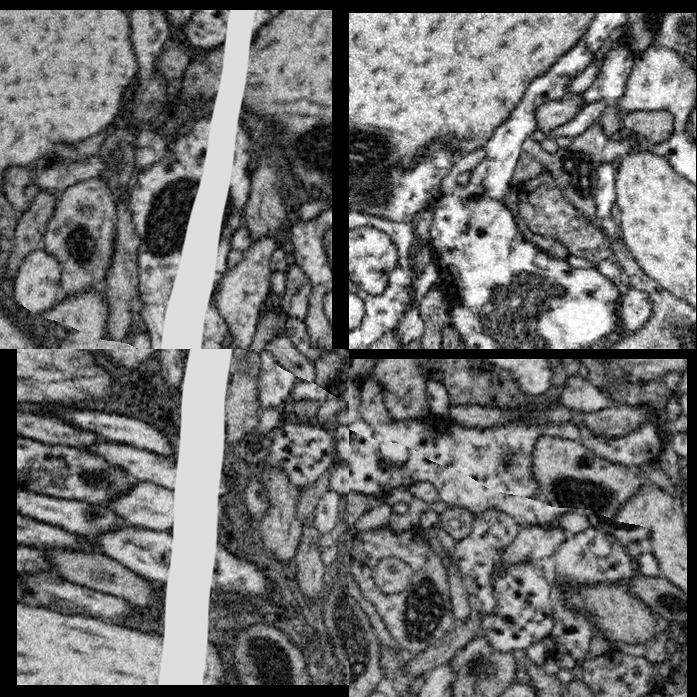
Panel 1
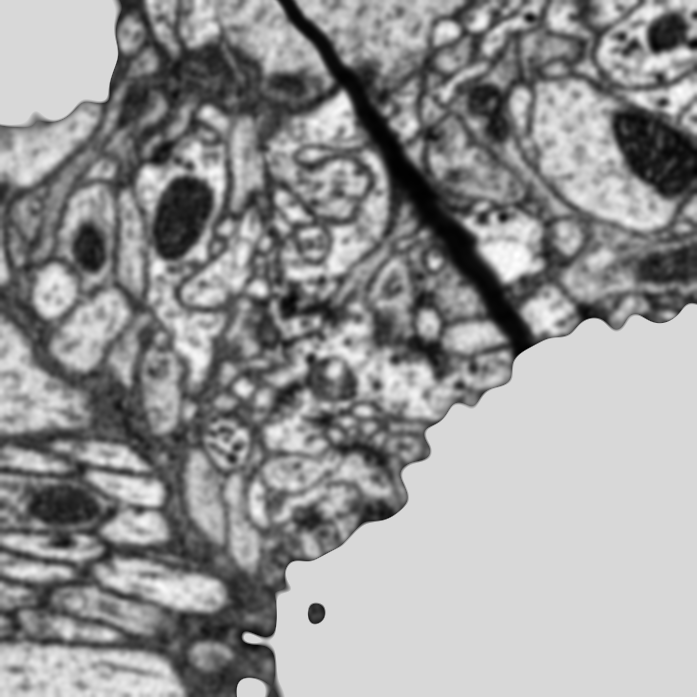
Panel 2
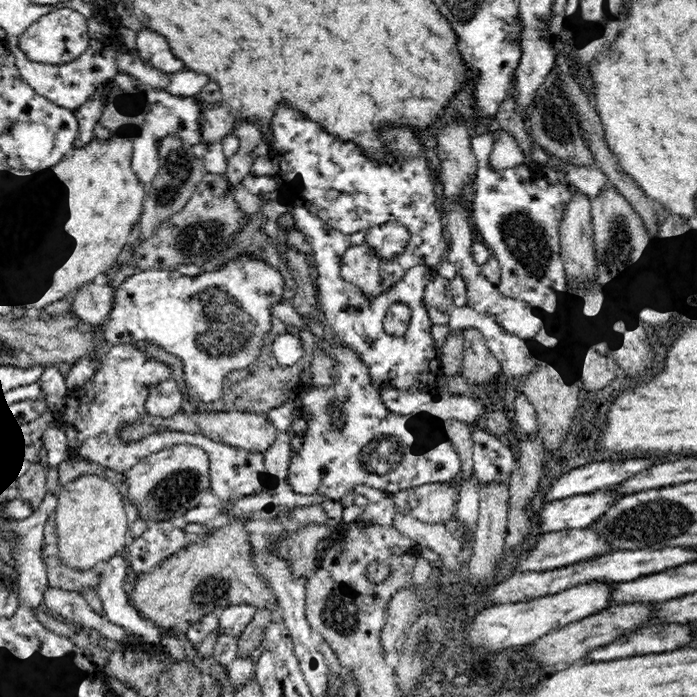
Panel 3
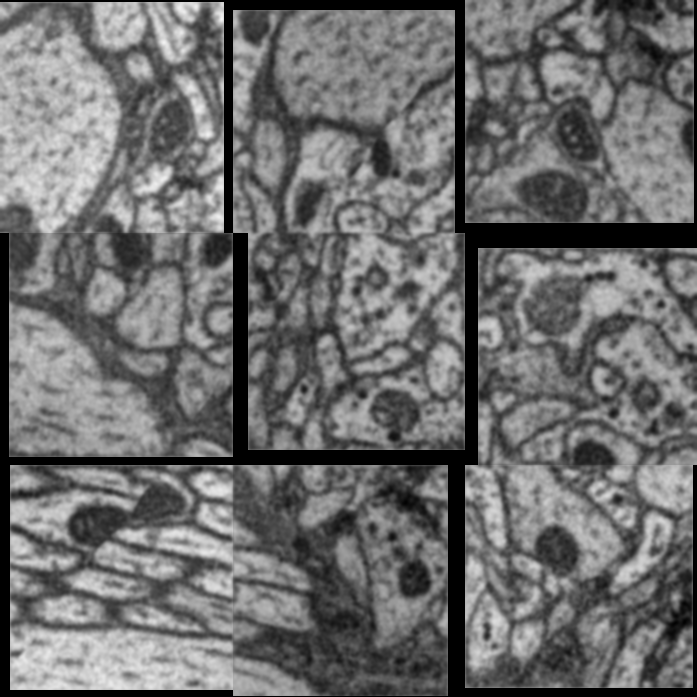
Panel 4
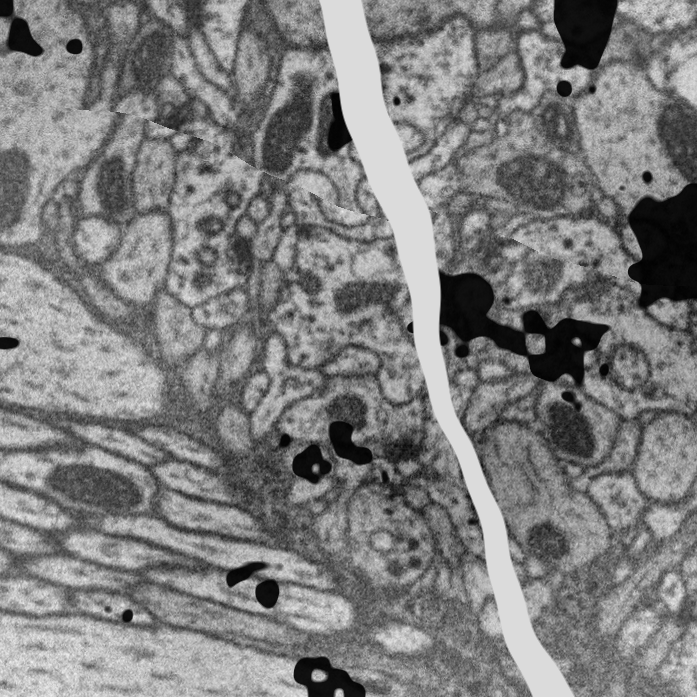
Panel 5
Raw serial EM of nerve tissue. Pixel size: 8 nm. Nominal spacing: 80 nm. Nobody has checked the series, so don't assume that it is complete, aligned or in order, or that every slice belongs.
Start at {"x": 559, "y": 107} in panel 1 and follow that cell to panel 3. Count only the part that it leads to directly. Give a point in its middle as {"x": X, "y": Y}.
{"x": 216, "y": 122}

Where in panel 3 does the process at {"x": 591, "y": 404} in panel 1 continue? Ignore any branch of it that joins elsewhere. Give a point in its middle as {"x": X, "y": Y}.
{"x": 165, "y": 399}

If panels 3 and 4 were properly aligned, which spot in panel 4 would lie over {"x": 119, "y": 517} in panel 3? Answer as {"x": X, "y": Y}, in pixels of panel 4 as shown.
{"x": 644, "y": 470}

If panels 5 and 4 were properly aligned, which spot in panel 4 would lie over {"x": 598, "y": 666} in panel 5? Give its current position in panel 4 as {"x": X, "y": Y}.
{"x": 607, "y": 672}

